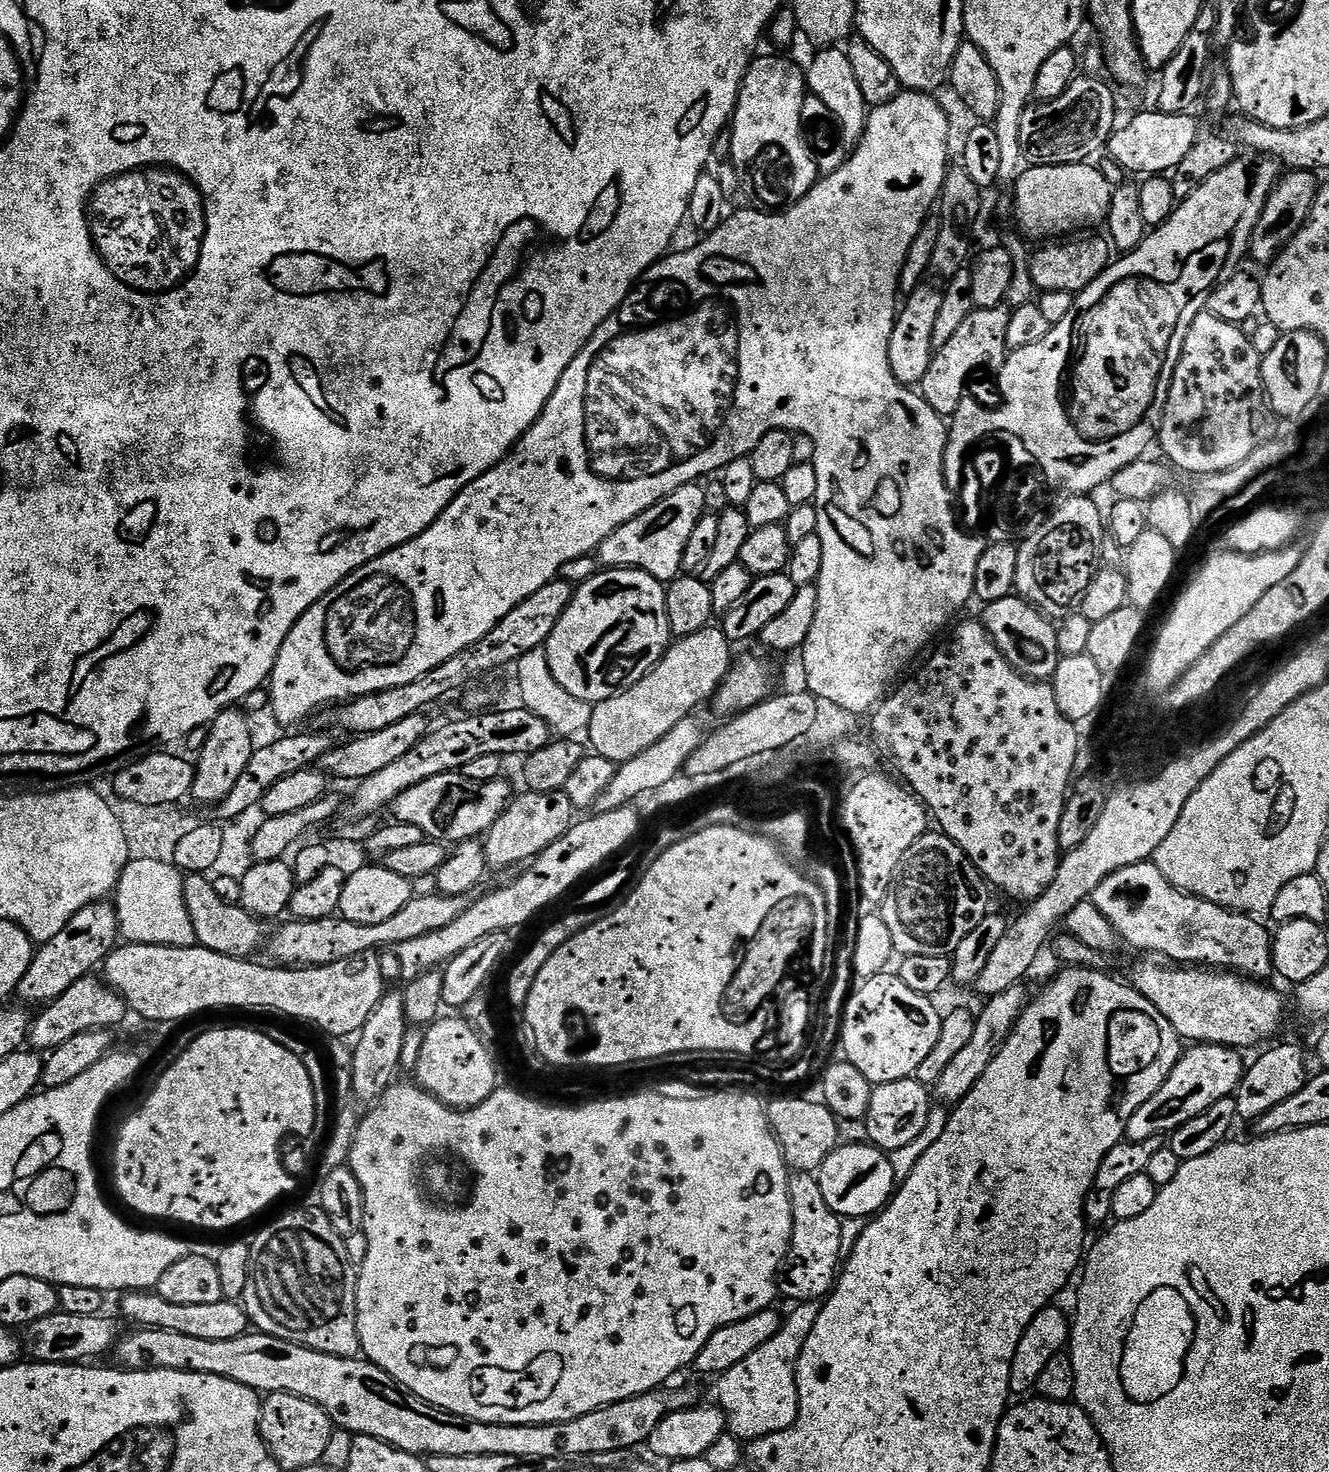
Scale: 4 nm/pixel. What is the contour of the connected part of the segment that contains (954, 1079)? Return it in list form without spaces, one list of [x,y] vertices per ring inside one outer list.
[[[1018,983],[1010,990],[1002,990],[1002,994],[987,997],[985,1010],[980,1017],[976,1018],[974,1035],[970,1038],[970,1043],[947,1064],[946,1070],[942,1070],[942,1074],[936,1079],[934,1096],[941,1105],[959,1104],[962,1098],[966,1098],[966,1094],[970,1094],[970,1090],[974,1090],[978,1078],[986,1074],[986,1066],[990,1066],[1000,1045],[1004,1043],[1005,1038],[1015,1026],[1017,1016],[1024,1011],[1024,1005],[1030,996],[1030,992],[1027,992],[1024,987],[1023,983]]]

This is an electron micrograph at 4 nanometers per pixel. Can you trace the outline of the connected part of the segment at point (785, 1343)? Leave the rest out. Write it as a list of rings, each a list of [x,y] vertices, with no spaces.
[[[818,1300],[797,1303],[770,1342],[758,1346],[750,1358],[738,1362],[738,1366],[730,1366],[730,1370],[715,1381],[716,1392],[720,1395],[718,1404],[726,1417],[727,1427],[743,1442],[763,1440],[794,1426],[800,1413],[796,1363],[802,1346],[806,1346],[806,1338],[810,1338],[810,1330],[814,1330],[814,1322],[818,1322],[820,1306]]]

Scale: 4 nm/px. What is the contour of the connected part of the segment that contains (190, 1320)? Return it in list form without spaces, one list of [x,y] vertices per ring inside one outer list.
[[[132,1290],[123,1297],[120,1308],[128,1320],[133,1320],[133,1325],[142,1328],[157,1328],[158,1330],[174,1330],[174,1334],[186,1334],[189,1338],[202,1338],[209,1342],[226,1342],[229,1338],[238,1338],[249,1331],[248,1316],[244,1313],[243,1303],[235,1300],[219,1300],[209,1302],[203,1306],[178,1306],[178,1302],[166,1302],[166,1298],[149,1294],[144,1290]]]

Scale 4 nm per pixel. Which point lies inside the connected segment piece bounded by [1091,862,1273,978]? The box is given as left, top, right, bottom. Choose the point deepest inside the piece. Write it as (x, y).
(1147, 911)

